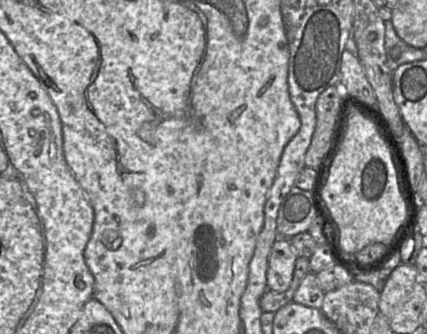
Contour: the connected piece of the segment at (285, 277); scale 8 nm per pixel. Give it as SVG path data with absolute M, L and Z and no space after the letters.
M289 239L275 241L268 256L266 285L269 291L280 293L287 291L293 281L297 256Z

